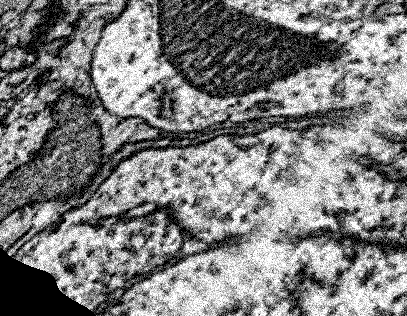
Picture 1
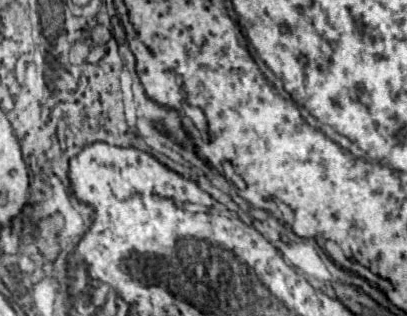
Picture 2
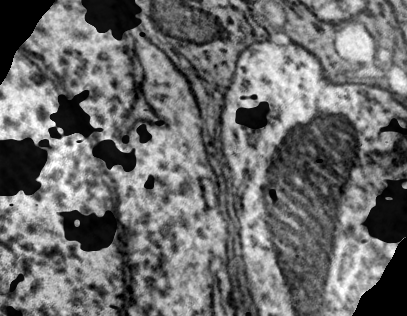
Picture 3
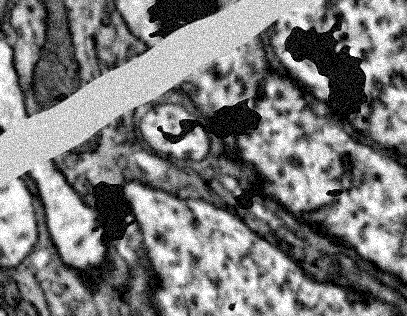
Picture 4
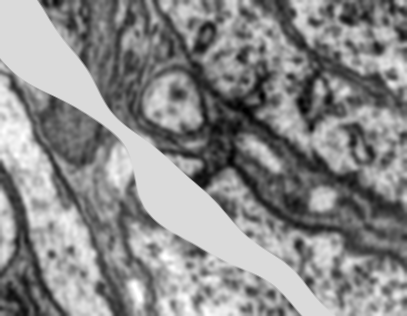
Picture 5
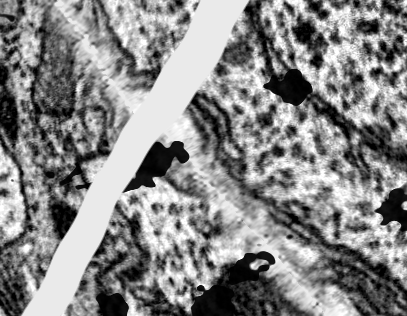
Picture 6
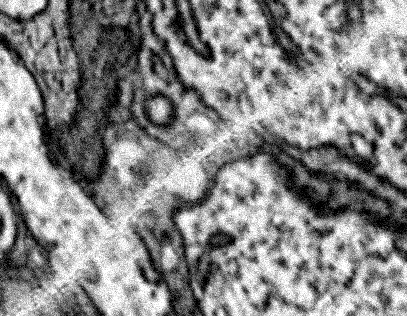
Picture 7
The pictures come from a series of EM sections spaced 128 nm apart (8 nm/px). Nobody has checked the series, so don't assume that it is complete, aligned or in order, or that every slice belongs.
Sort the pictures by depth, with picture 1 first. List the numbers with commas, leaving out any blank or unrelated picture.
1, 3, 2, 6, 4, 5, 7

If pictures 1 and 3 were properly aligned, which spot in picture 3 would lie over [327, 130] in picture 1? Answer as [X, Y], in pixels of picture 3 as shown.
[228, 272]

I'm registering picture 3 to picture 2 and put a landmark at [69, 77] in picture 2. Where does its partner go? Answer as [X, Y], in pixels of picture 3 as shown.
[202, 1]

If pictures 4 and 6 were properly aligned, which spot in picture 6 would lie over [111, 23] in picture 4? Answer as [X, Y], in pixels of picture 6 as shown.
[101, 27]

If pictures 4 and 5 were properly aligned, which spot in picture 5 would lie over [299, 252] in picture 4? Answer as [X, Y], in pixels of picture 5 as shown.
[298, 227]

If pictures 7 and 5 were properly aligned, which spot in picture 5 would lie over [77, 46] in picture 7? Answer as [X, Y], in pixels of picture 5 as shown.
[105, 19]

